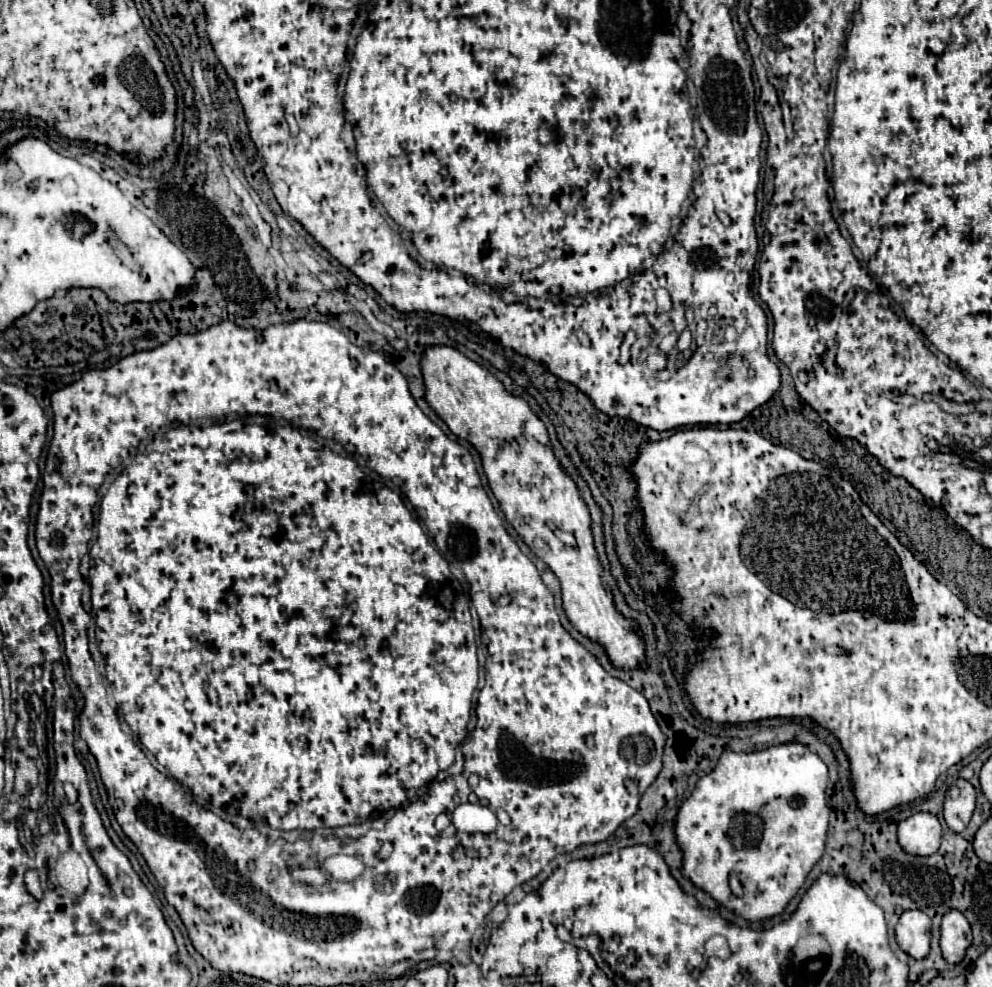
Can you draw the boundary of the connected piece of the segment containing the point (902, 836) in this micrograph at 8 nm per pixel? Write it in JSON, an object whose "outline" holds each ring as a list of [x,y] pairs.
{"outline":[[[918,812],[898,824],[898,842],[906,854],[930,856],[940,848],[942,828],[934,814]]]}

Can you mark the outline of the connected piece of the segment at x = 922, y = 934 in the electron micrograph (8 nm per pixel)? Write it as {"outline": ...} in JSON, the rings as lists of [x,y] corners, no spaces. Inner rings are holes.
{"outline":[[[908,910],[900,916],[900,922],[896,926],[896,940],[908,956],[922,960],[930,952],[930,932],[930,918],[920,910]]]}

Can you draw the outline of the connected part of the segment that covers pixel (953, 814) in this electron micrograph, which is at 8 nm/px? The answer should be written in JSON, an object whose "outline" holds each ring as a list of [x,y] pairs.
{"outline":[[[958,778],[954,786],[946,792],[944,800],[944,820],[948,828],[954,830],[956,834],[962,832],[972,818],[974,806],[976,806],[976,792],[972,784]]]}

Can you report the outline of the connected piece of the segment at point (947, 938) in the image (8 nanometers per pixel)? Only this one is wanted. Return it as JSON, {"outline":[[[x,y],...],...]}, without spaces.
{"outline":[[[952,910],[942,918],[942,938],[940,938],[940,948],[942,956],[948,964],[958,964],[962,962],[968,946],[972,944],[972,930],[968,920],[964,918],[962,912]]]}

